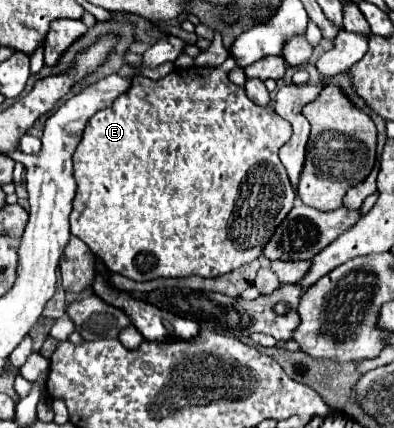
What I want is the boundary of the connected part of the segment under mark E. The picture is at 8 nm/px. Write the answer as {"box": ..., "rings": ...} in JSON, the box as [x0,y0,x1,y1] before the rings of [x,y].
{"box":[71,66,297,282],"rings":[[[201,66],[177,68],[177,70],[173,70],[171,74],[167,74],[165,78],[161,78],[161,80],[151,80],[151,78],[145,78],[145,76],[133,76],[131,80],[133,80],[133,82],[131,82],[131,88],[129,88],[127,92],[123,92],[109,108],[99,110],[99,112],[89,120],[89,124],[87,124],[87,128],[85,128],[85,132],[83,132],[83,138],[81,138],[81,142],[79,142],[79,146],[77,146],[75,154],[73,154],[73,178],[75,178],[75,182],[77,182],[77,192],[75,192],[75,198],[73,198],[71,234],[79,236],[79,238],[91,248],[91,252],[93,252],[103,264],[107,264],[107,268],[109,268],[111,272],[123,274],[123,276],[127,276],[127,278],[131,278],[131,280],[139,280],[139,282],[153,280],[153,278],[167,278],[167,276],[171,276],[171,278],[177,278],[177,276],[193,276],[193,274],[205,276],[205,278],[215,278],[215,276],[227,274],[227,272],[231,272],[231,270],[235,270],[235,268],[239,268],[239,266],[243,266],[243,264],[247,264],[247,262],[251,262],[251,260],[257,260],[257,258],[263,254],[263,248],[267,246],[267,242],[269,242],[269,238],[273,236],[275,228],[277,228],[277,226],[283,222],[283,218],[291,212],[293,202],[295,202],[295,198],[297,198],[297,194],[293,192],[291,182],[289,182],[289,178],[287,178],[287,170],[285,170],[285,166],[281,164],[281,160],[279,160],[279,156],[277,156],[279,148],[291,138],[291,126],[289,126],[289,122],[287,122],[285,118],[281,118],[281,116],[273,110],[273,106],[259,106],[259,104],[251,102],[251,100],[247,98],[245,90],[243,90],[241,86],[235,86],[235,84],[227,78],[227,72],[221,70],[221,66],[219,66],[219,68],[207,68],[207,66],[205,66],[205,68],[201,68]]]}

